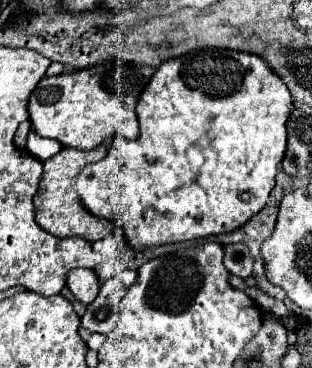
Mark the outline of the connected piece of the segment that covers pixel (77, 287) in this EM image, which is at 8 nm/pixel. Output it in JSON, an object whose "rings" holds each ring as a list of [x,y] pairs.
{"rings":[[[82,267],[68,271],[66,285],[72,291],[72,295],[84,305],[92,303],[100,289],[100,281],[98,281],[96,273],[92,269],[82,269]]]}

